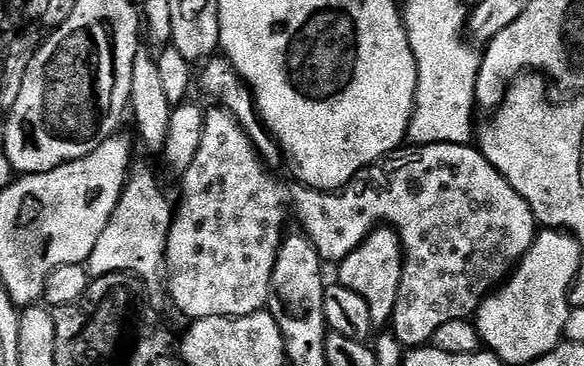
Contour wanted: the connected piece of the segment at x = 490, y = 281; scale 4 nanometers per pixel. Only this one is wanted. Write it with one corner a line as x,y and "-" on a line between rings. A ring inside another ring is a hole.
474,144
414,145
400,147
382,158
339,191
296,188
295,213
302,232
311,238
324,263
343,261
373,229
384,225
399,234
403,247
403,274
397,307
389,322
390,332
404,347
423,347
444,323
474,318
488,293
505,278
526,255
537,236
537,222
529,203
485,159

